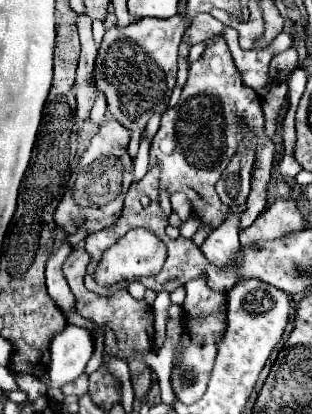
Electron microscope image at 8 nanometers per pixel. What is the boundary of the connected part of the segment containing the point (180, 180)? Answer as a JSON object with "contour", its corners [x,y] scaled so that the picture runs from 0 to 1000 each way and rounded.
{"contour":[[[692,85],[660,104],[647,138],[609,157],[609,181],[583,215],[583,234],[564,258],[538,263],[532,278],[519,278],[513,312],[494,326],[481,355],[481,399],[513,394],[519,413],[513,452],[532,452],[545,466],[590,461],[615,490],[622,514],[647,529],[647,543],[673,539],[679,548],[699,548],[699,539],[712,539],[712,524],[724,524],[724,510],[737,510],[737,500],[705,490],[686,447],[705,432],[705,418],[724,408],[737,374],[750,374],[763,360],[763,287],[776,278],[814,297],[814,336],[827,336],[827,408],[814,457],[801,466],[795,505],[776,519],[769,548],[788,553],[853,500],[853,447],[865,437],[878,350],[846,345],[846,278],[833,234],[801,210],[776,205],[776,186],[744,152],[718,89]]]}

